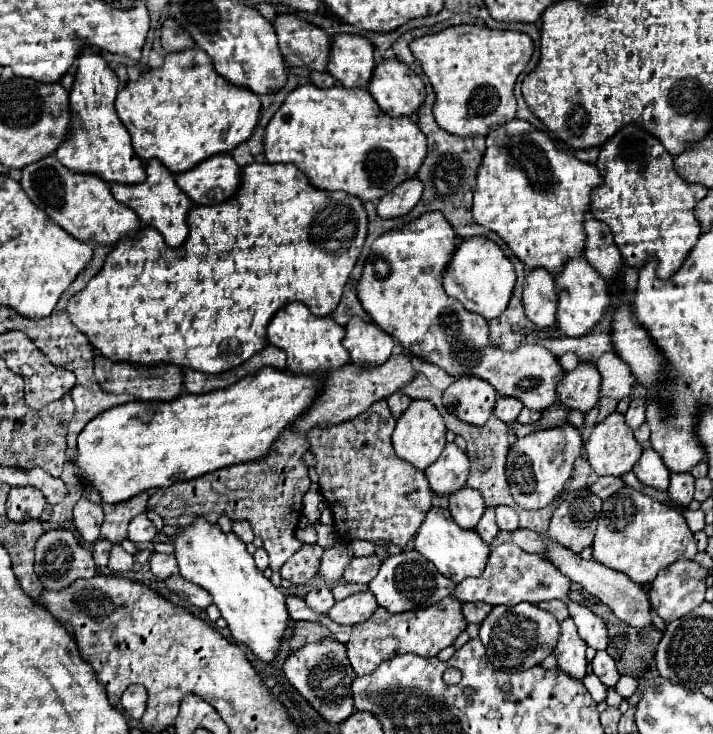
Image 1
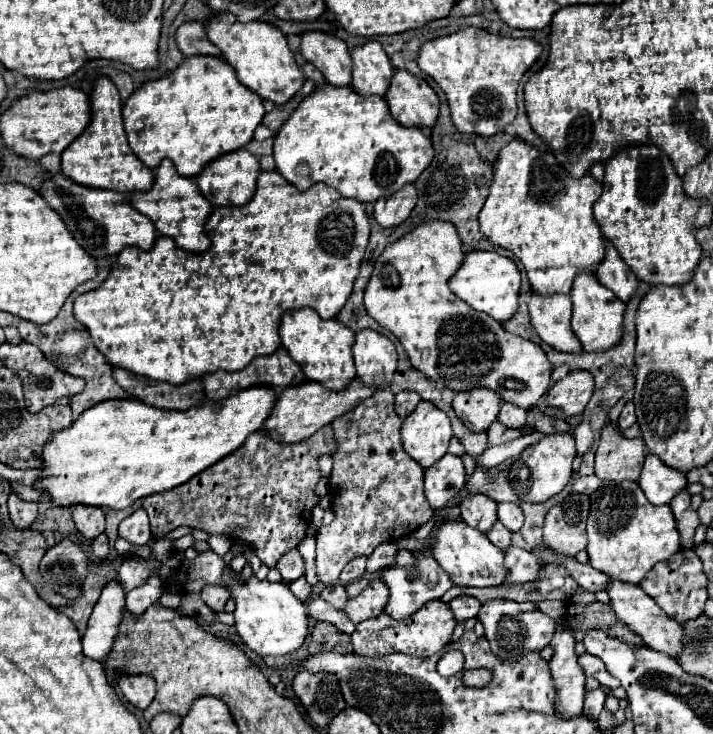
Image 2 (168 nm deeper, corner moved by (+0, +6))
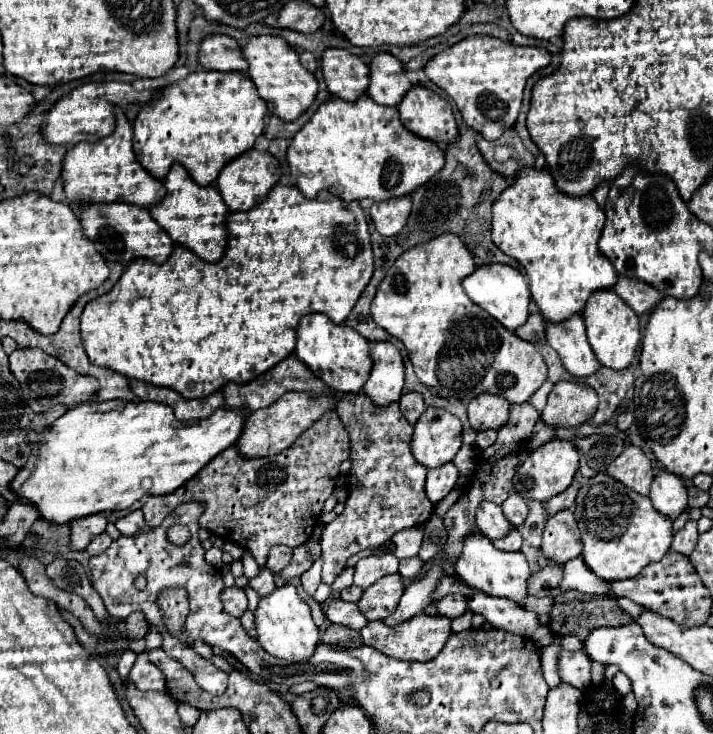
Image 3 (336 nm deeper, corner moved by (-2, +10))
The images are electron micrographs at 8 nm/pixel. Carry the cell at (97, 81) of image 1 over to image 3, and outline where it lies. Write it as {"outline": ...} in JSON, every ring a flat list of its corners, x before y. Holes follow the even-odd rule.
{"outline":[[121,107,115,109,115,131,95,143,81,141,67,151,63,159,65,195,67,201,123,201,139,207,151,207,159,203,165,195,163,181,155,179,147,169,143,169,133,153,133,127,127,121]]}

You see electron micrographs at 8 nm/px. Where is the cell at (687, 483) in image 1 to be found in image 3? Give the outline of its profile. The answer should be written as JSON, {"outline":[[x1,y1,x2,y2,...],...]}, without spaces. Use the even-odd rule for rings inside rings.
{"outline":[[687,521,685,527,681,531,675,533,675,539,671,543,673,551,679,551,683,555,691,555,691,551,695,549,695,541,697,541,697,521]]}

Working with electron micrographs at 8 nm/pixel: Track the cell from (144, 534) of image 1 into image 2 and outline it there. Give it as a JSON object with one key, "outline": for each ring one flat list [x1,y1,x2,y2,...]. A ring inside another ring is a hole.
{"outline":[[137,509,133,515,121,521,119,525,119,537,127,539,131,545,147,545,151,541,151,529,149,529,149,517,145,509]]}

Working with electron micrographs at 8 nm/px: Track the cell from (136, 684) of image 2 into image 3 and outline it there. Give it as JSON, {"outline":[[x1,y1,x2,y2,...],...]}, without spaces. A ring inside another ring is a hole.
{"outline":[[145,653,137,655,137,661,129,673,129,681,139,691,163,691,163,685,165,685,163,673,151,661,147,661]]}

